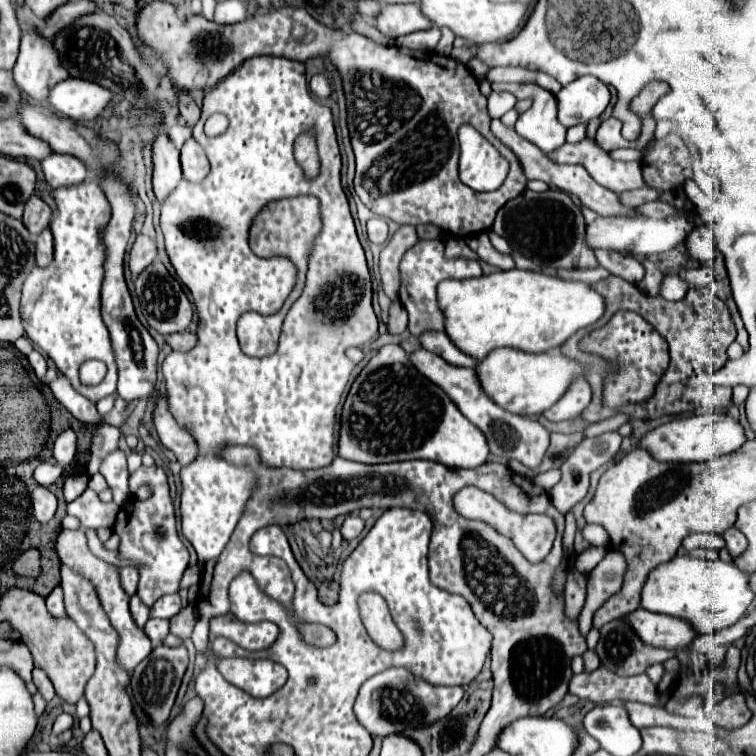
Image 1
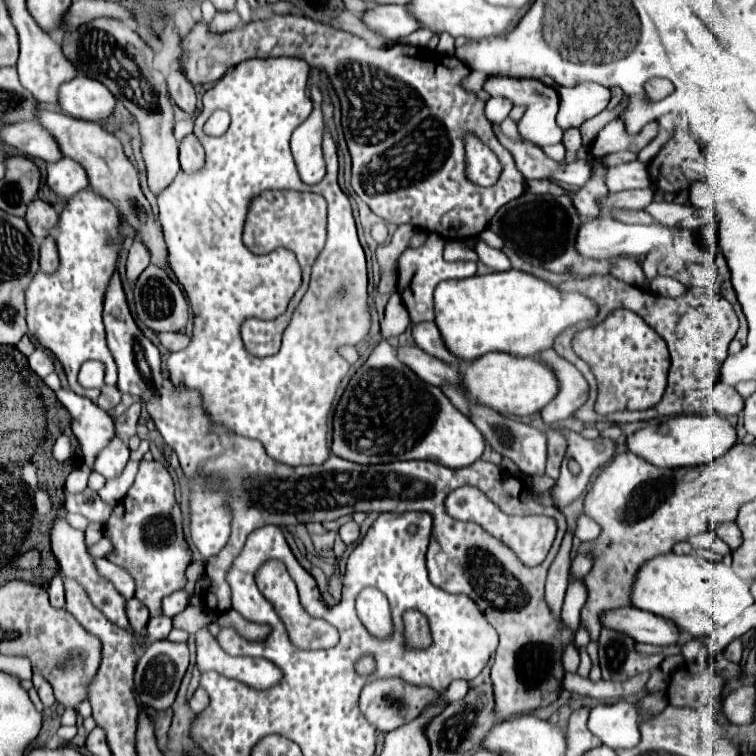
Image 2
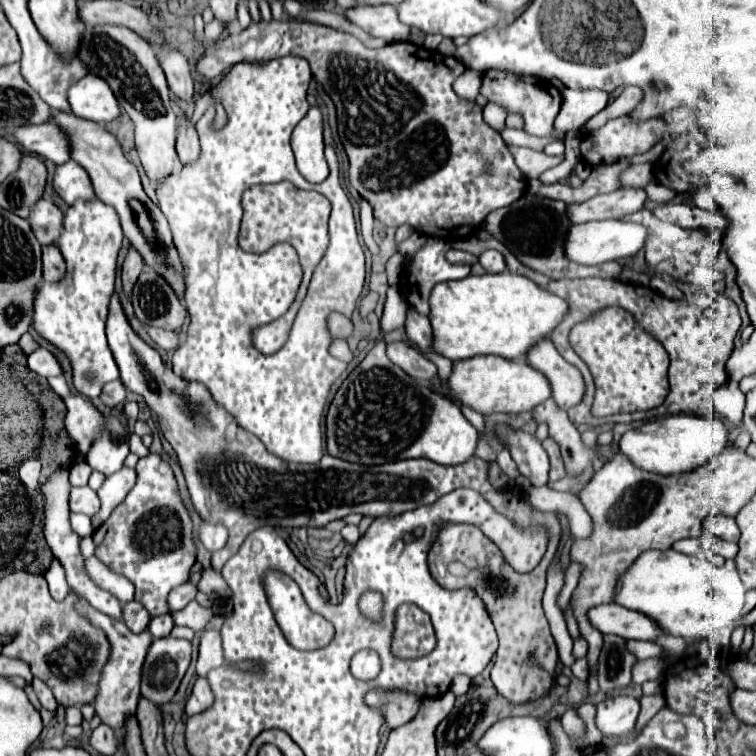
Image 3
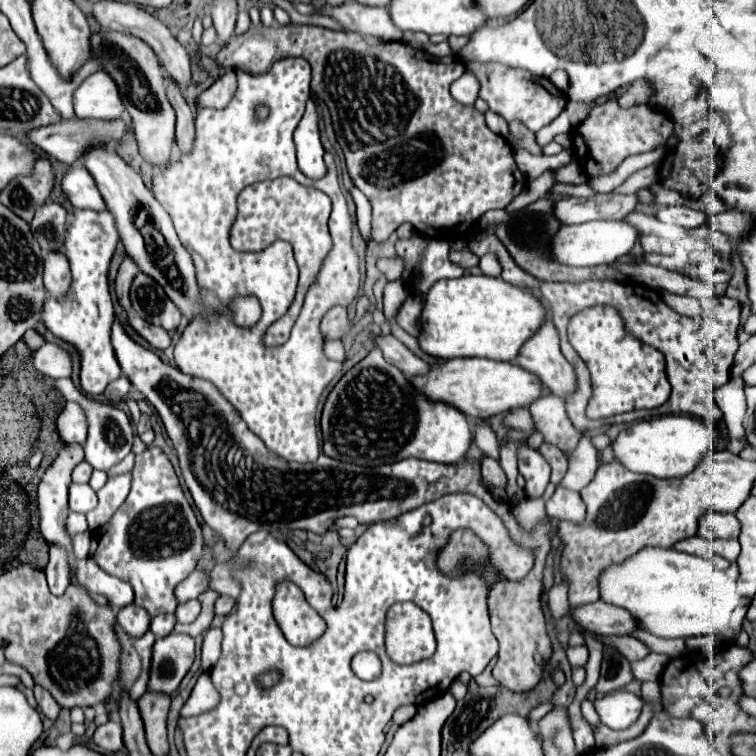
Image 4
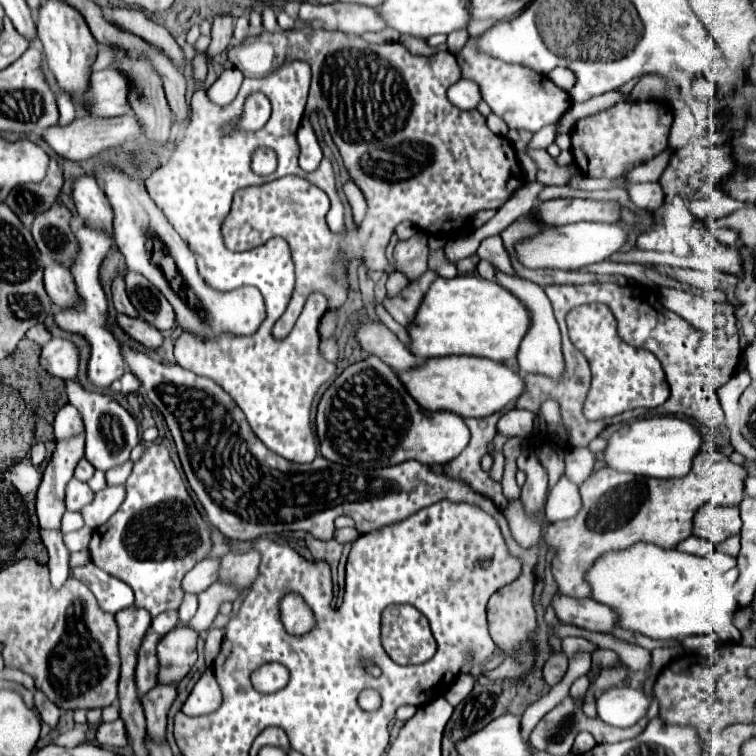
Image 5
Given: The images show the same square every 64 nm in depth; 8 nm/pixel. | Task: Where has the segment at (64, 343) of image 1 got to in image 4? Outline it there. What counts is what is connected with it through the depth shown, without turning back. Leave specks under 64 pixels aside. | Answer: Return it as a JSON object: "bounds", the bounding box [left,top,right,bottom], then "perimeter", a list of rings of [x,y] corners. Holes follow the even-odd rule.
{"bounds":[40,210,122,396],"perimeter":[[[74,210],[64,240],[64,254],[72,270],[72,286],[64,296],[48,296],[40,314],[40,322],[62,342],[76,348],[80,356],[80,390],[86,396],[100,396],[108,382],[122,374],[110,344],[110,326],[114,320],[114,306],[110,296],[110,262],[120,242],[114,216],[110,210]]]}

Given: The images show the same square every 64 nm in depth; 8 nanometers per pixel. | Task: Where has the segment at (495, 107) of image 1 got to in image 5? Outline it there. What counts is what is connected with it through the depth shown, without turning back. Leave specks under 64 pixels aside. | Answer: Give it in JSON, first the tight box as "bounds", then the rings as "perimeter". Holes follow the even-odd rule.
{"bounds":[486,114,508,138],"perimeter":[[[490,114],[486,120],[488,120],[488,128],[490,128],[494,134],[498,134],[498,136],[502,136],[502,138],[508,136],[508,126],[504,124],[504,120],[500,120],[500,116]]]}

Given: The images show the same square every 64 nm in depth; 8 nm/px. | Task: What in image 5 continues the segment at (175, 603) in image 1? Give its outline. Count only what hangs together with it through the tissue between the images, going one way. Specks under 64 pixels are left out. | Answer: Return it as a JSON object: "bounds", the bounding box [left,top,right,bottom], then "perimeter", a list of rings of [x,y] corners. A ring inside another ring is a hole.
{"bounds":[182,558,218,594],"perimeter":[[[206,558],[198,562],[182,580],[184,594],[200,594],[210,584],[216,582],[216,576],[218,576],[218,560]]]}

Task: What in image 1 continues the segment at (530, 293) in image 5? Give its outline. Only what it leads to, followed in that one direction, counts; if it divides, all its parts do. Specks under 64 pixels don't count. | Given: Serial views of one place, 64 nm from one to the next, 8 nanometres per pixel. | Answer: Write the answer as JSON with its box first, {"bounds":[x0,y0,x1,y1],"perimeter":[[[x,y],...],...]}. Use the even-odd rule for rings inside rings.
{"bounds":[544,378,592,422],"perimeter":[[[578,378],[572,382],[572,386],[568,388],[568,392],[564,394],[564,398],[560,398],[552,408],[548,408],[544,412],[544,416],[552,422],[560,422],[560,420],[574,420],[580,418],[582,410],[590,404],[592,400],[592,390],[590,384],[584,378]]]}

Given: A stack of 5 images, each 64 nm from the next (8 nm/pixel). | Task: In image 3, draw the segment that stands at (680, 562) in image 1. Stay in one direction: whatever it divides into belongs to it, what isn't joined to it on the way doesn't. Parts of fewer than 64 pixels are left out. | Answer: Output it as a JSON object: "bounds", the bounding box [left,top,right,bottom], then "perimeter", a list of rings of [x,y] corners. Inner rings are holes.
{"bounds":[616,550,746,640],"perimeter":[[[648,550],[644,552],[632,568],[622,576],[620,588],[616,590],[616,604],[626,606],[636,612],[644,612],[660,624],[666,634],[682,636],[686,640],[700,640],[716,634],[716,628],[736,620],[746,604],[746,590],[740,584],[740,576],[732,566],[714,566],[704,556],[686,556],[676,550]]]}

